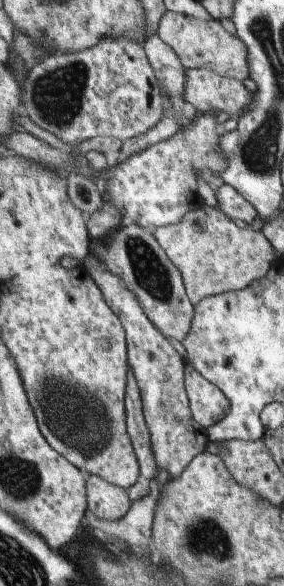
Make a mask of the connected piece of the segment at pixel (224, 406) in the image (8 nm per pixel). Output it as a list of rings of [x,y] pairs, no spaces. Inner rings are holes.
[[[184,364],[183,382],[190,415],[198,426],[210,427],[228,413],[228,399],[219,387],[196,373],[192,365]]]

